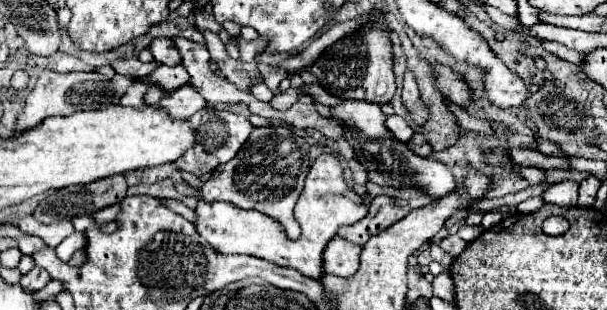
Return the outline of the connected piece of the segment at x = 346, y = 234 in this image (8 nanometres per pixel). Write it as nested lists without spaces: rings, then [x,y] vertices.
[[[377,196],[373,198],[369,212],[363,220],[359,220],[353,226],[343,226],[337,230],[337,236],[363,246],[371,236],[383,232],[385,228],[393,226],[397,220],[405,218],[411,212],[407,200],[397,200],[389,196]]]

